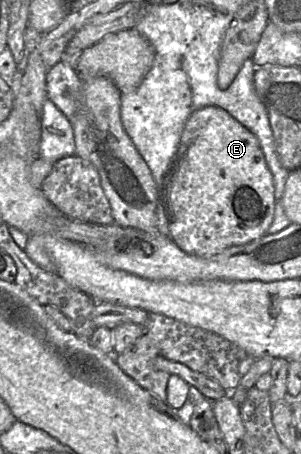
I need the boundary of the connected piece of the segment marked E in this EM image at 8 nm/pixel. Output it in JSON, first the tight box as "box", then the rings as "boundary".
{"box":[159,105,276,258],"boundary":[[[209,105],[193,111],[184,124],[176,154],[169,169],[165,173],[162,186],[159,187],[159,205],[164,210],[167,218],[169,238],[181,251],[198,258],[209,258],[229,247],[244,245],[264,236],[273,221],[276,200],[274,196],[273,177],[267,166],[257,137],[229,112],[220,107]]]}

